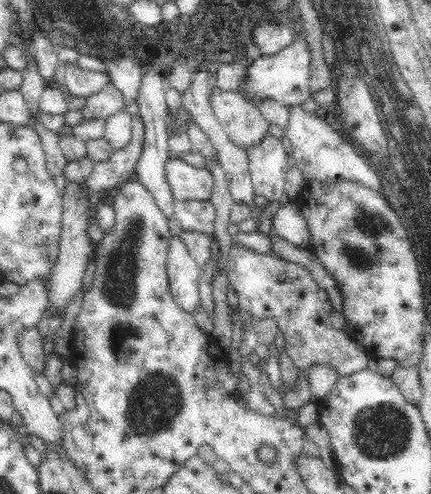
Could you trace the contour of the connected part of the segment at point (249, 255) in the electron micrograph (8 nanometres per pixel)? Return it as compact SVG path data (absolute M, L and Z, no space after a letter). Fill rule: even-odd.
M232 246L227 264L226 275L228 286L237 292L239 307L252 315L255 319L273 319L283 339L285 339L284 353L297 369L308 372L313 367L326 367L337 373L338 378L358 373L372 365L371 357L363 346L357 343L345 330L335 329L323 308L324 301L317 298L318 284L314 281L305 266L287 261L272 249L259 253L254 249Z

